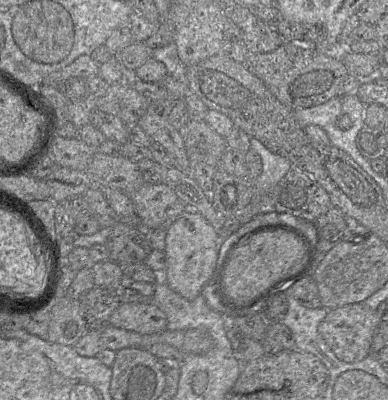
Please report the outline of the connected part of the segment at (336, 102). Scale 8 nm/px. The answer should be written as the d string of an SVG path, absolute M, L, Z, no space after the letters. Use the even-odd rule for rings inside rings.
M333 98L323 104L293 110L294 117L297 123L305 128L308 125L314 124L322 128L325 132L328 130L336 131L338 119L343 114L341 107L341 98Z

